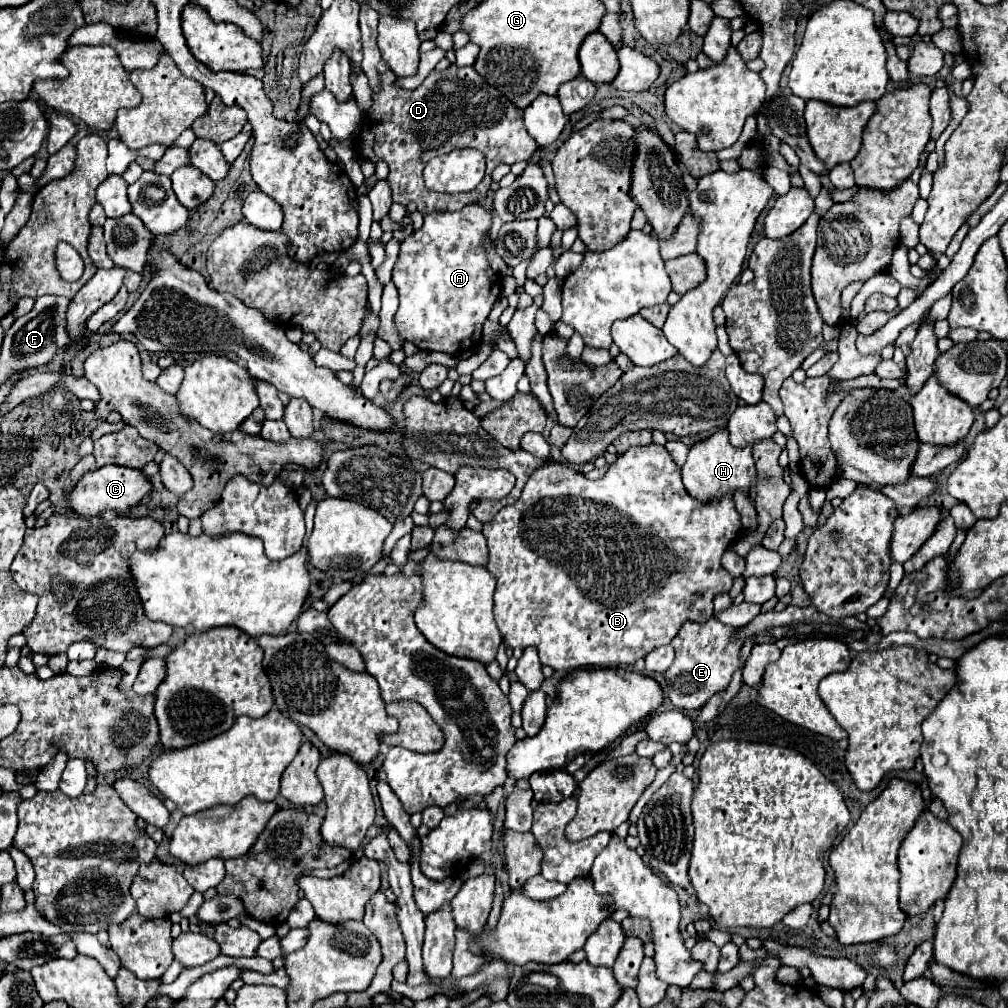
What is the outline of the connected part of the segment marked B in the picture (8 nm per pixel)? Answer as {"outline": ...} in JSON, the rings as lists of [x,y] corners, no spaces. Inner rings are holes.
{"outline":[[[649,444],[633,446],[625,454],[619,454],[617,460],[609,466],[607,474],[597,482],[583,478],[581,472],[575,472],[569,466],[545,460],[545,464],[529,476],[521,498],[513,506],[505,506],[503,510],[499,510],[493,522],[483,524],[483,534],[489,546],[487,570],[497,580],[494,592],[494,619],[507,646],[535,646],[539,650],[541,662],[551,666],[553,670],[575,670],[581,666],[631,668],[639,658],[645,658],[657,646],[669,644],[685,622],[707,622],[713,616],[713,598],[717,594],[729,592],[733,586],[733,576],[721,566],[721,556],[741,534],[741,516],[735,508],[731,494],[713,498],[709,502],[699,502],[697,498],[691,498],[681,482],[679,466],[673,462],[667,448],[659,444]]]}

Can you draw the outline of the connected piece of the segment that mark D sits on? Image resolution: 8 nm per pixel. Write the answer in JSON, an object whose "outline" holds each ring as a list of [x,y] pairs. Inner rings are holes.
{"outline":[[[379,62],[381,94],[373,96],[373,106],[365,114],[363,130],[357,136],[359,154],[371,162],[385,160],[389,164],[389,186],[393,190],[393,202],[403,206],[415,204],[421,214],[461,210],[467,204],[475,204],[487,196],[491,188],[491,172],[499,164],[515,164],[529,160],[537,150],[537,140],[525,130],[521,110],[511,104],[503,94],[493,90],[475,72],[473,66],[459,68],[451,64],[443,72],[431,72],[419,88],[401,90],[393,86],[393,72]],[[453,148],[475,148],[485,154],[487,172],[481,184],[465,194],[437,194],[425,188],[421,170],[435,158],[449,154]]]}

